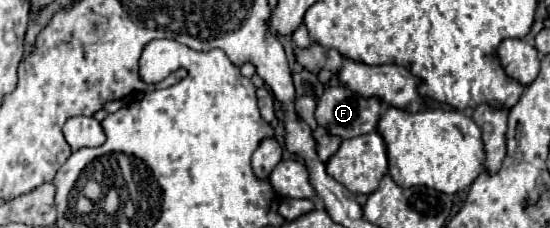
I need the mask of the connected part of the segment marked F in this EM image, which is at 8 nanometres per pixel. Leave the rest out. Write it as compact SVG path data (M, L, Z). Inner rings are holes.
M343 85L327 87L317 99L315 119L331 135L353 139L377 131L381 117L381 101L359 97Z

